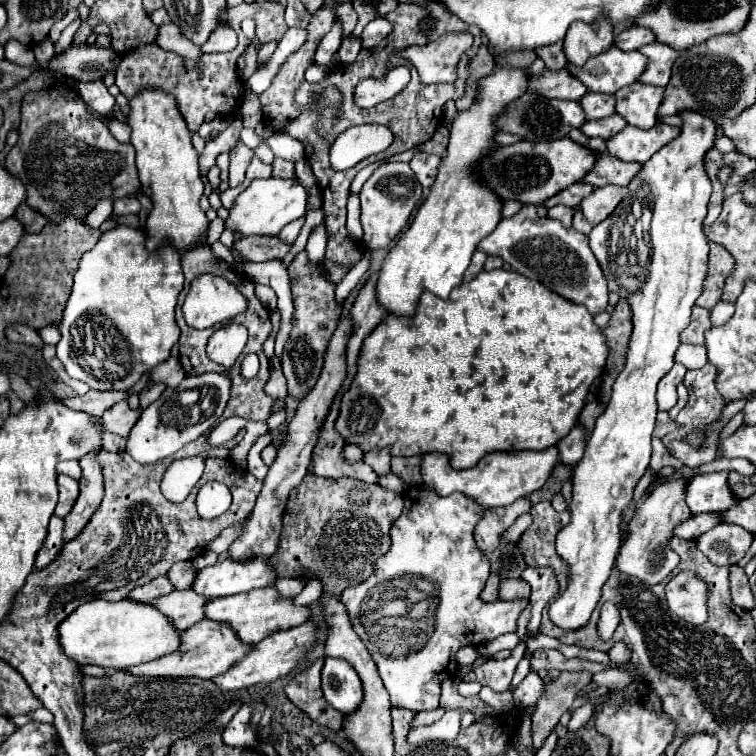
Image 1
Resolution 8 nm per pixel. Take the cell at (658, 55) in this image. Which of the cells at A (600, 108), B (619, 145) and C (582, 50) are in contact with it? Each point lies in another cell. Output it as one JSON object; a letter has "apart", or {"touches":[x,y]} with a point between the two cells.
{"A":"apart","B":"apart","C":"apart"}

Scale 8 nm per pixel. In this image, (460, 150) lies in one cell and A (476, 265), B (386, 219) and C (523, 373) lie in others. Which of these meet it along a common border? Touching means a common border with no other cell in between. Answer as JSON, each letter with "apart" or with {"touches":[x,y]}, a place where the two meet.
{"A":{"touches":[468,265]},"B":{"touches":[414,212]},"C":{"touches":[419,300]}}

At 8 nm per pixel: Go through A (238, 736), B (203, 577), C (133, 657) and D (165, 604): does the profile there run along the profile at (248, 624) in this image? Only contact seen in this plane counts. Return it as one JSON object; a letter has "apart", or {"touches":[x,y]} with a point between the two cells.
{"A":"apart","B":{"touches":[239,593]},"C":"apart","D":{"touches":[203,607]}}

